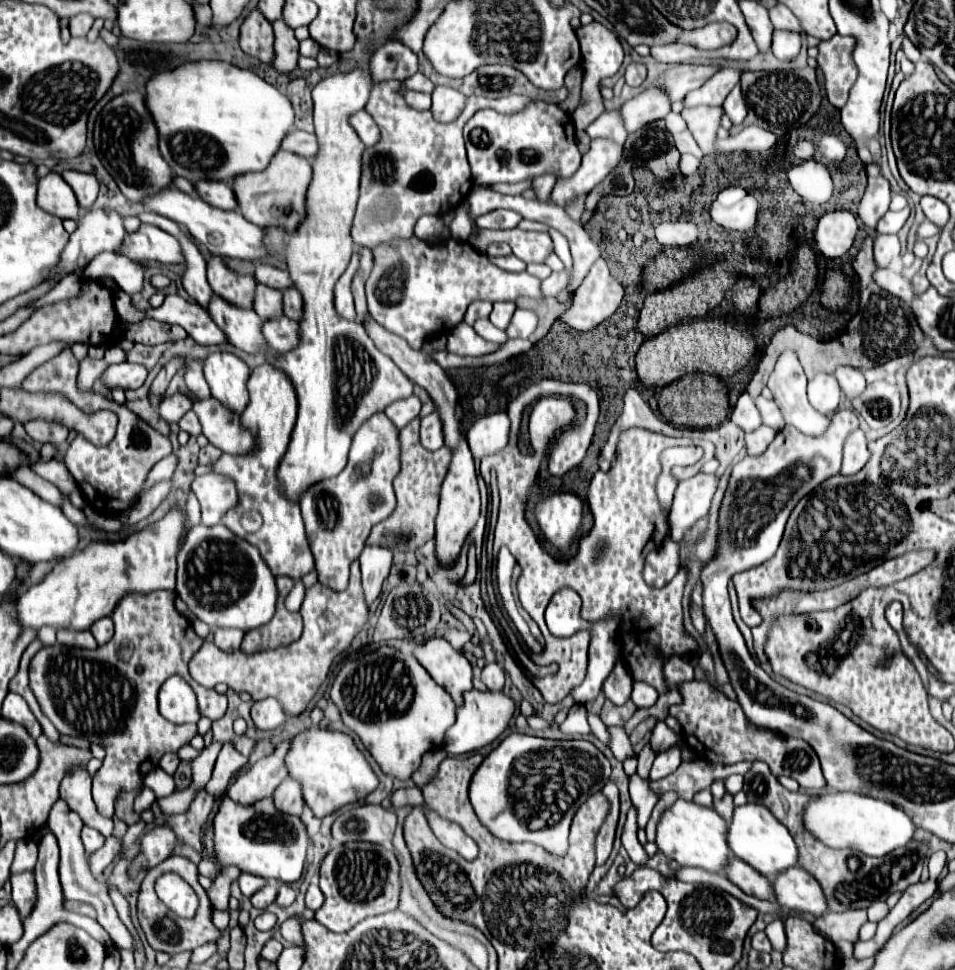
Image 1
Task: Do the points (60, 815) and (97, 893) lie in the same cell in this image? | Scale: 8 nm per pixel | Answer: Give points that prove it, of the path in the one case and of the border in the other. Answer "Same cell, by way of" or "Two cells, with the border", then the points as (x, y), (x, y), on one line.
Same cell, by way of (75, 852)

